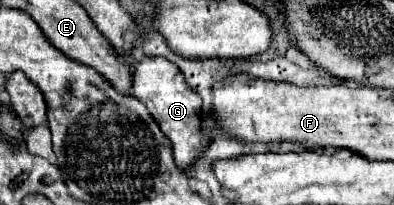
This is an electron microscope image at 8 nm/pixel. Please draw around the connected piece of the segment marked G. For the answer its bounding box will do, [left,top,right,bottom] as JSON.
[123,54,213,170]

